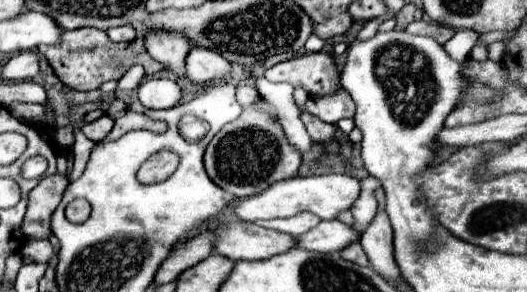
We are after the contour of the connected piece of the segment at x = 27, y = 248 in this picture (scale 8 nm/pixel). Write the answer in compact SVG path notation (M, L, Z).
M31 240L31 242L23 244L21 254L31 258L33 262L43 262L43 264L49 266L53 256L55 256L55 248L49 240Z

